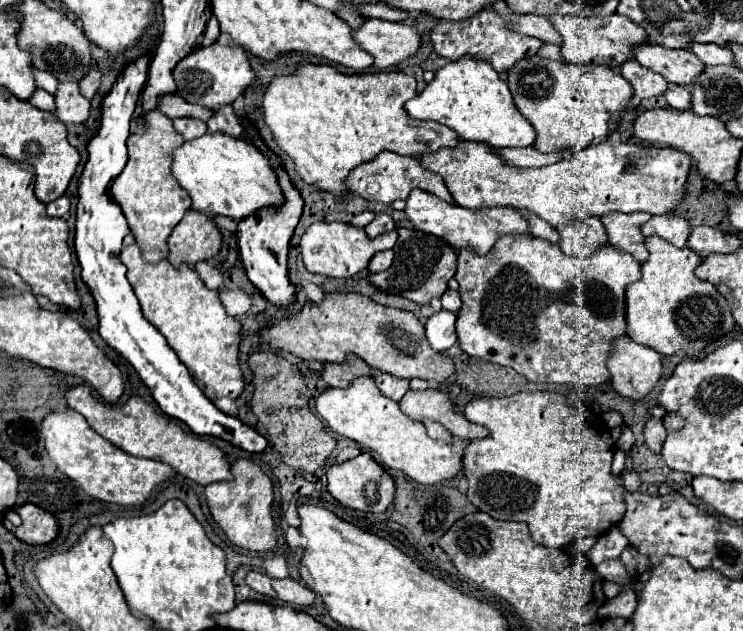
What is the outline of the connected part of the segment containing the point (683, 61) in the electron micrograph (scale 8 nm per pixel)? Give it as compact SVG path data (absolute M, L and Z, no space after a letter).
M659 44L639 46L635 58L641 66L661 74L671 84L693 86L695 78L705 70L705 64L689 50L671 50Z

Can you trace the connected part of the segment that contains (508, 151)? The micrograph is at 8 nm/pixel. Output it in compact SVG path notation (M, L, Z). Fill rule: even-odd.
M533 146L529 148L493 148L509 166L515 168L541 168L547 164L555 164L559 158L563 158L563 150L555 154L543 154L535 150Z

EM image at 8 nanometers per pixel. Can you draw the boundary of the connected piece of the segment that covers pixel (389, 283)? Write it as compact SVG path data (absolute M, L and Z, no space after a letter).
M399 228L397 234L399 234L399 238L393 248L395 260L393 260L391 268L381 274L369 274L367 280L381 292L399 294L417 304L429 304L433 298L441 298L443 292L447 290L449 278L455 276L457 252L451 250L451 246L447 246L443 240L439 240L435 236L427 236L417 230Z

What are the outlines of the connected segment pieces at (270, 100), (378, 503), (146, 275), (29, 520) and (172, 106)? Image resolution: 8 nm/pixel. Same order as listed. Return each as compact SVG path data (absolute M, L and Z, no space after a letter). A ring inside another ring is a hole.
M307 62L299 66L295 74L277 76L269 84L263 98L265 124L273 132L277 146L293 160L293 166L305 184L317 186L319 190L325 190L337 198L345 198L349 196L349 190L345 186L345 178L349 176L349 172L355 166L373 160L377 154L385 150L401 156L421 158L423 154L437 152L443 146L455 148L459 144L459 134L455 130L449 130L447 126L437 122L411 120L407 116L403 106L413 96L415 96L415 78L401 72L347 76L347 74L339 74L331 66L315 66Z
M361 452L359 456L333 464L327 470L327 490L329 494L347 508L361 512L383 512L393 502L395 482L393 478L371 458L369 452Z
M137 244L123 248L121 258L127 266L127 280L139 298L143 316L165 336L167 344L177 352L179 360L191 370L195 380L211 388L217 398L239 398L245 388L239 366L241 324L225 312L219 292L209 290L189 266L173 268L167 260L159 264L145 262Z
M25 504L25 506L17 506L15 512L23 518L23 524L13 530L13 534L19 540L41 546L41 544L49 544L57 538L59 522L47 510L39 508L35 504Z
M177 94L163 96L161 102L159 102L159 110L165 116L169 116L169 118L183 118L183 116L187 116L187 118L197 118L197 120L203 120L203 122L207 122L215 114L213 110L207 110L203 106L195 106L195 104L185 102Z

